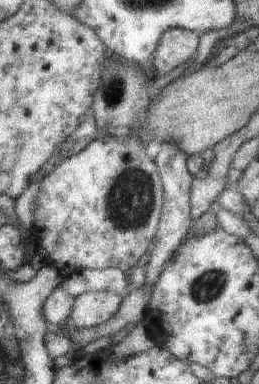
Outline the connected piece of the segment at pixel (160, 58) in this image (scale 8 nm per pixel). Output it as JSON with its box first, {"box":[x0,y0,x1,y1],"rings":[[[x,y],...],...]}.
{"box":[154,28,201,74],"rings":[[[183,28],[167,29],[155,49],[154,69],[167,74],[196,55],[201,34]]]}

